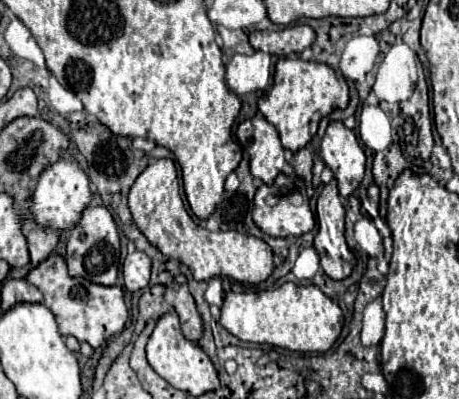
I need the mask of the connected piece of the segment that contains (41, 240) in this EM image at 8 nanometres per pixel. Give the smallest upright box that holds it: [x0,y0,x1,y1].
[31,230,57,264]

